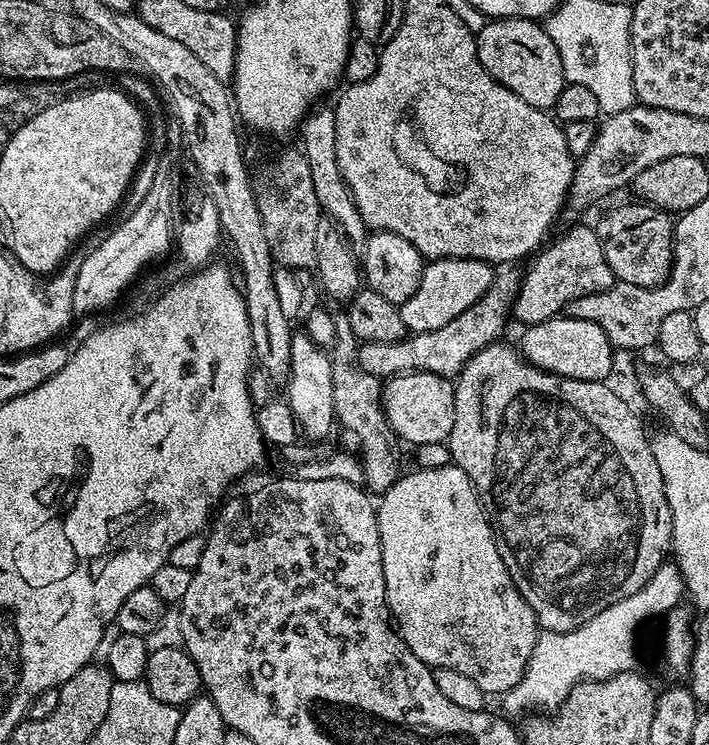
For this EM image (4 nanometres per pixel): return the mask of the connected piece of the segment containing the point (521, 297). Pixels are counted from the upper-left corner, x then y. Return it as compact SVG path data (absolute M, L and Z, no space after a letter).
M580 224L577 228L562 233L552 245L550 244L541 247L531 261L533 264L528 269L523 269L520 292L516 295L514 305L515 319L520 319L521 325L550 320L553 316L561 315L562 310L567 309L572 300L595 292L607 292L614 283L595 227L588 225L587 228L586 225Z

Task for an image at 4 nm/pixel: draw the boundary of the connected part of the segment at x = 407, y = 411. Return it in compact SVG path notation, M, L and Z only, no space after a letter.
M408 372L393 376L382 388L388 425L409 446L447 441L450 430L454 430L455 397L456 389L449 377L428 372Z

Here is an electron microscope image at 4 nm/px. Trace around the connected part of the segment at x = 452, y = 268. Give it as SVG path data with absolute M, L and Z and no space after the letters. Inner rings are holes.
M466 258L428 260L424 265L424 273L418 290L414 290L414 294L410 294L410 298L406 298L406 302L399 305L405 329L412 334L442 330L442 326L446 326L446 322L458 318L458 314L462 314L462 310L470 310L470 306L474 306L474 302L478 302L478 298L482 298L482 294L486 294L486 290L490 290L493 275L493 265L487 264L484 260L467 260Z

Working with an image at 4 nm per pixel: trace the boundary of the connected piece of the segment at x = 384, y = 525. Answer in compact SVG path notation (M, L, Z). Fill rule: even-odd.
M449 466L442 470L412 470L412 473L401 475L389 488L379 497L376 510L376 521L378 522L378 534L382 546L382 578L386 578L386 602L394 627L401 638L410 646L410 650L423 664L429 668L445 668L446 670L458 670L462 674L474 678L478 686L486 694L503 694L510 691L524 676L526 666L530 662L530 654L536 645L538 625L536 623L536 612L522 598L518 586L510 578L510 570L506 570L506 562L502 562L502 554L498 554L496 536L492 532L492 523L488 521L488 513L480 505L480 495L470 482L468 475L461 468Z

